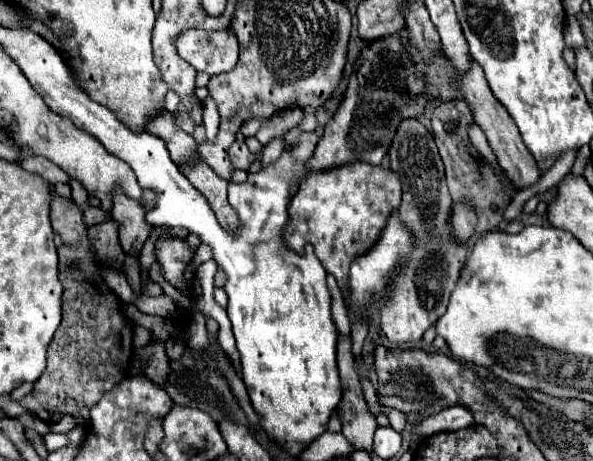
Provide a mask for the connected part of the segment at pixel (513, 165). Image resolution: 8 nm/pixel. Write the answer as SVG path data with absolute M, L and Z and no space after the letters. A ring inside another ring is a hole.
M474 62L468 72L462 72L464 76L458 74L458 72L454 72L454 74L456 74L456 80L458 80L458 84L460 84L460 90L462 90L464 98L468 100L468 104L470 104L470 108L472 108L472 114L474 114L476 124L484 130L484 134L486 134L486 138L488 138L488 144L490 144L490 148L494 150L494 154L496 154L496 158L498 158L500 168L506 172L506 176L508 176L520 190L522 190L522 188L528 188L528 186L532 186L532 184L536 184L538 178L540 178L540 172L538 172L538 168L536 168L536 160L532 160L532 154L528 152L528 148L524 148L522 136L520 136L520 132L518 132L514 120L508 116L508 112L504 110L504 106L492 96L490 88L488 88L488 84L486 84L486 80L484 80L482 68Z

